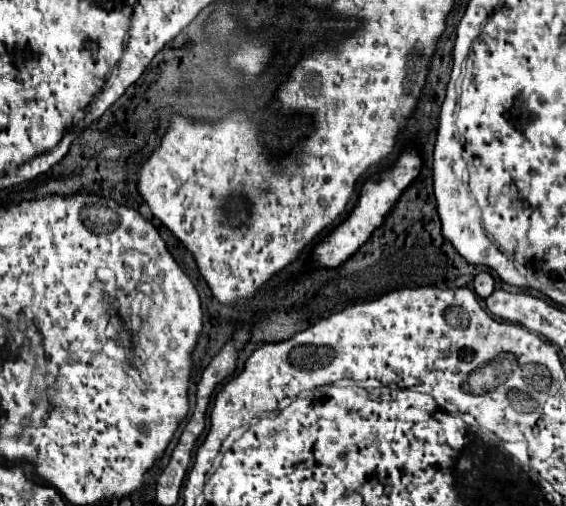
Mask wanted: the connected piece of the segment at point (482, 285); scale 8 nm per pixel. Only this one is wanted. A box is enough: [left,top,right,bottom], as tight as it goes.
[473,271,495,299]

